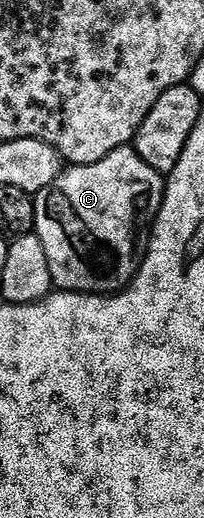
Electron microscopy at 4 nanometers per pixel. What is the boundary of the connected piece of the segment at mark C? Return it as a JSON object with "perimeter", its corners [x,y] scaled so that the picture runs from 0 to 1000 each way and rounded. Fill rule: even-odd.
{"perimeter":[[[627,280],[534,295],[471,315],[417,315],[314,328],[279,351],[167,378],[167,454],[221,473],[255,548],[294,562],[373,562],[402,569],[559,569],[623,560],[721,492],[740,440],[799,394],[804,340],[740,324]]]}

